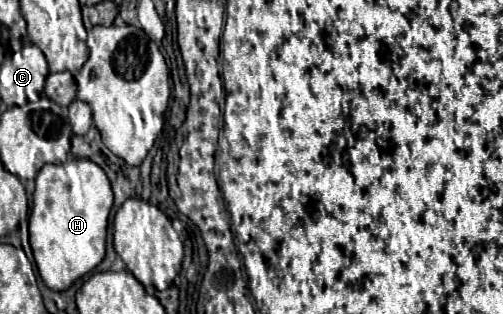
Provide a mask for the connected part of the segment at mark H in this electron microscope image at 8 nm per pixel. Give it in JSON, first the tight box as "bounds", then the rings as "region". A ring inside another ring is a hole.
{"bounds":[29,158,113,290],"region":[[[73,158],[65,164],[47,164],[37,174],[33,192],[33,208],[29,216],[29,240],[37,270],[51,290],[67,290],[77,278],[91,272],[105,258],[105,234],[109,212],[113,206],[113,192],[105,172],[91,160]]]}

